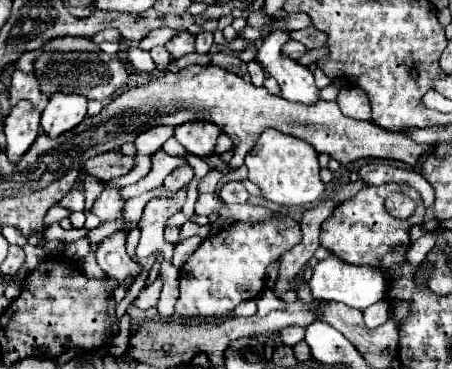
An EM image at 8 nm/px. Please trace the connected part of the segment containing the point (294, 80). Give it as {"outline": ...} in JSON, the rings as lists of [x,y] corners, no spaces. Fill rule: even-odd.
{"outline":[[[274,28],[262,36],[262,46],[258,48],[256,60],[262,68],[278,80],[280,96],[290,102],[314,104],[318,102],[318,88],[313,72],[296,60],[282,54],[282,46],[290,42],[290,30]]]}

